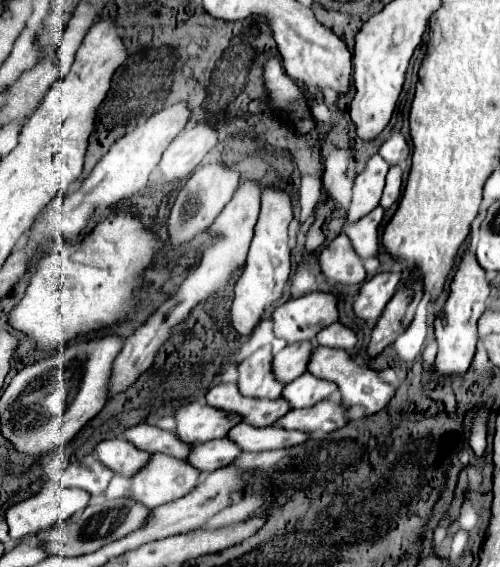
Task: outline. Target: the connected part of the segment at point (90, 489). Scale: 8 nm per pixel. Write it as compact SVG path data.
M86 456L80 462L72 462L68 464L58 478L58 484L62 486L74 486L74 488L82 488L92 496L100 496L106 492L106 486L110 482L110 478L114 476L114 472L110 468L106 468L96 456Z

